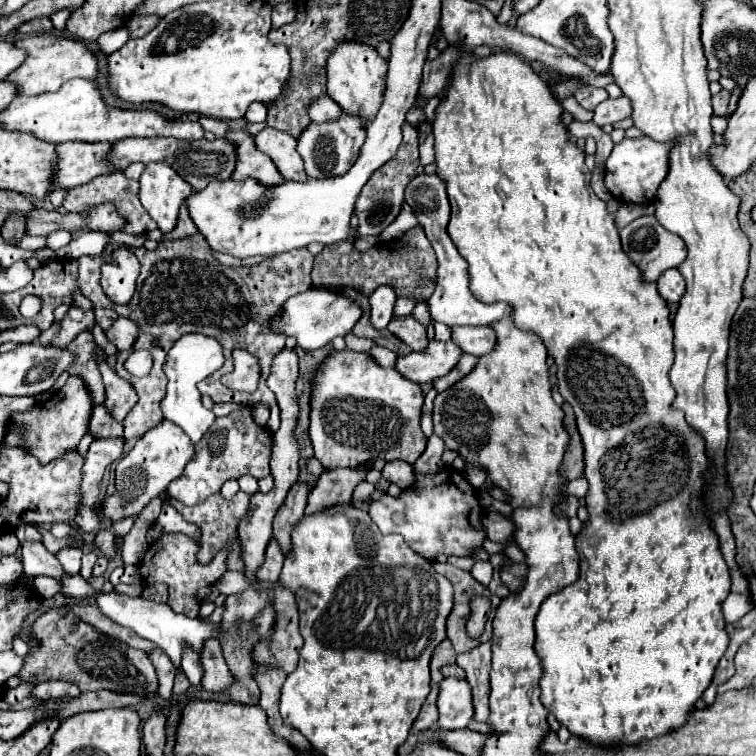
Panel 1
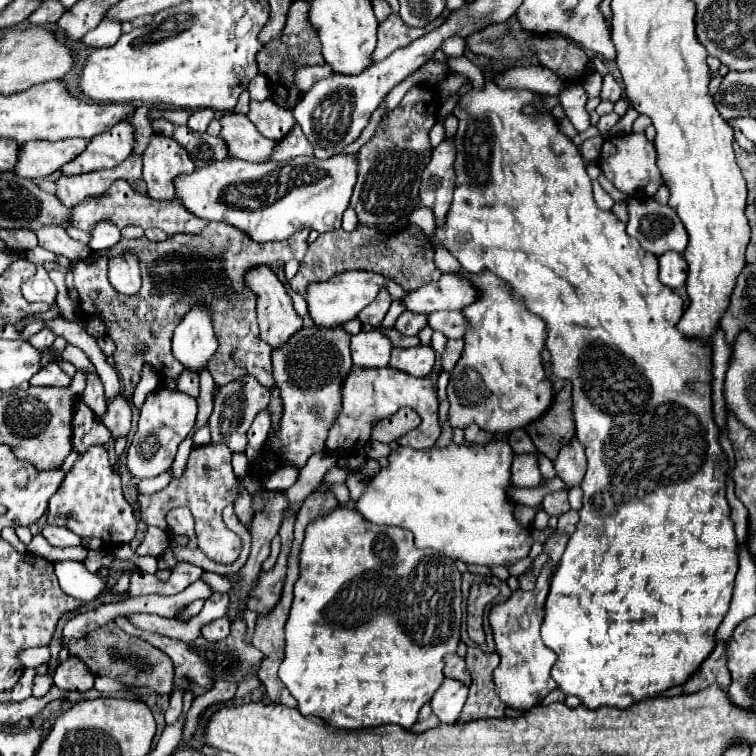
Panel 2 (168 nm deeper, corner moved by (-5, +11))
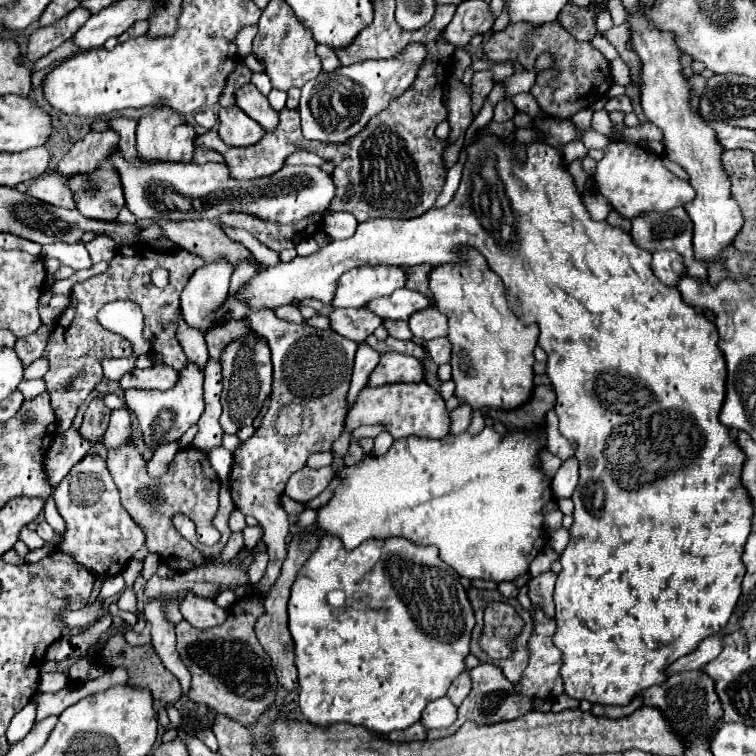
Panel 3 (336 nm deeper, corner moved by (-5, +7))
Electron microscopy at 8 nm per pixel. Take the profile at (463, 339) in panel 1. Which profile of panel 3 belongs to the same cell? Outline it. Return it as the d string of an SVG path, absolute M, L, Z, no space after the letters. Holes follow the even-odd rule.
M425 308L415 312L415 316L409 318L411 332L415 338L421 340L433 340L439 336L447 336L447 316L441 314L437 308Z

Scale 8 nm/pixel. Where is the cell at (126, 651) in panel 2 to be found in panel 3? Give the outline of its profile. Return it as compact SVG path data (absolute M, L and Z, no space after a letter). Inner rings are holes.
M119 616L113 618L113 624L111 624L113 634L109 636L107 644L103 646L103 650L101 650L101 654L95 658L95 662L97 662L99 666L107 666L107 668L125 668L127 674L129 674L129 686L131 686L131 688L137 688L137 686L139 686L139 688L151 690L151 694L153 694L155 700L161 700L161 702L165 702L165 704L177 702L179 696L181 696L179 680L163 666L163 662L161 662L161 658L157 656L157 652L155 652L153 646L131 646L131 644L125 640L125 636L119 632L119 630L123 628L123 622L125 622L125 620L119 618Z

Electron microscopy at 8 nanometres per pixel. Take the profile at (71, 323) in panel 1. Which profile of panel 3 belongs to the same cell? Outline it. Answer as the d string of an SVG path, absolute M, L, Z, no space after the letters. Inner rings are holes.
M41 324L37 332L33 332L31 336L25 336L25 338L19 338L17 344L15 344L15 352L19 354L19 358L23 360L25 366L29 366L31 362L35 362L37 358L41 358L41 354L45 352L45 346L51 338L51 332L53 332L53 326L47 326L47 324Z

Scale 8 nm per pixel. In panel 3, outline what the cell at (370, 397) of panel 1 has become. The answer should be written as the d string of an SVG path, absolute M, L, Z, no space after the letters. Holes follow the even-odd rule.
M385 384L385 386L365 386L355 404L347 412L345 430L353 432L363 424L383 424L395 440L409 436L419 438L443 438L449 434L449 414L445 402L429 384Z

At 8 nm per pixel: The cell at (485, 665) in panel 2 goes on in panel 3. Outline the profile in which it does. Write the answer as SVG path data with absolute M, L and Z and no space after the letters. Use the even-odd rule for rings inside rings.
M479 664L473 670L469 670L473 688L469 692L469 696L463 700L461 708L459 708L459 716L457 720L445 728L445 730L429 730L429 738L443 738L443 736L451 736L455 734L463 722L475 722L479 726L487 726L487 724L495 724L495 722L503 722L503 720L515 720L523 714L527 714L531 710L531 698L519 696L517 692L513 692L513 684L503 676L501 668L495 664Z

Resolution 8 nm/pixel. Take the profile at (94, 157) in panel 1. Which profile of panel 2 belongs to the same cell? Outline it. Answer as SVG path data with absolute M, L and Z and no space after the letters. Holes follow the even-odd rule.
M67 138L59 142L47 142L47 140L35 140L21 144L19 148L19 160L13 168L17 176L37 180L51 176L57 172L63 164L79 156L87 146L87 140L83 138Z

